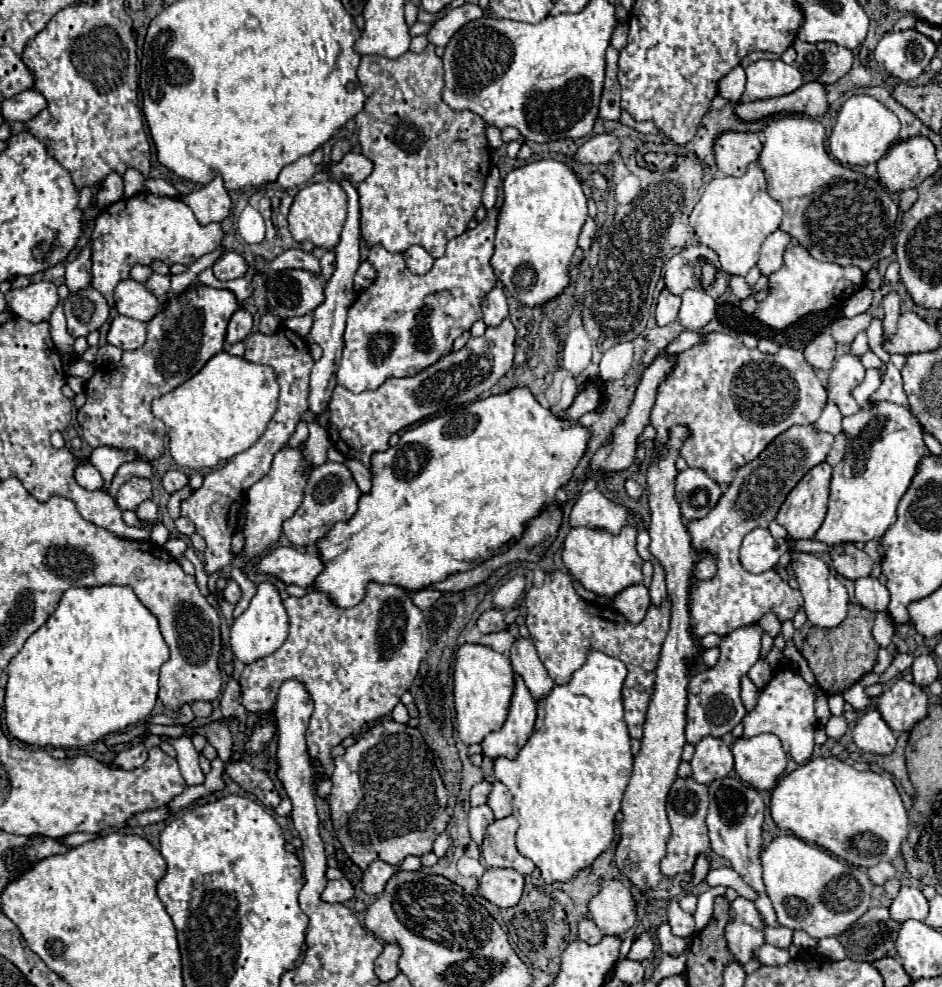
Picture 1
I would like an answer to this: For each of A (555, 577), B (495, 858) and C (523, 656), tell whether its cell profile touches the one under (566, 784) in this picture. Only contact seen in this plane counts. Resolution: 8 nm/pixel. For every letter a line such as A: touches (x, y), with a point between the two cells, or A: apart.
A: touches (622, 685)
B: touches (516, 845)
C: touches (547, 694)

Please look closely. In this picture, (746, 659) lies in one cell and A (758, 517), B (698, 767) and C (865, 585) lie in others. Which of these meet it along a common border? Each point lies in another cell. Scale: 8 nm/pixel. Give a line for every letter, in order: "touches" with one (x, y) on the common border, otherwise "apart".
A: touches (739, 627)
B: touches (705, 736)
C: apart

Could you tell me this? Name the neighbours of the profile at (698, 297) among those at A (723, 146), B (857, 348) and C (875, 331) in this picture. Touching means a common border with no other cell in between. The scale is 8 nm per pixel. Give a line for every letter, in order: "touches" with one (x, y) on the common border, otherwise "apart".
A: apart
B: apart
C: apart

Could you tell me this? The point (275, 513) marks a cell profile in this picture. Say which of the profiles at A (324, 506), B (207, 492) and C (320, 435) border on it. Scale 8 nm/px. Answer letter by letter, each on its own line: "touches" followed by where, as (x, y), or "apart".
A: touches (299, 504)
B: touches (263, 476)
C: touches (304, 459)

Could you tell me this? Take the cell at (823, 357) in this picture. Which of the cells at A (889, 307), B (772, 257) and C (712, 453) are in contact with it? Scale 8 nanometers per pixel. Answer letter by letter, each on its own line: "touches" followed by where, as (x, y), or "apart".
A: apart
B: apart
C: touches (807, 362)

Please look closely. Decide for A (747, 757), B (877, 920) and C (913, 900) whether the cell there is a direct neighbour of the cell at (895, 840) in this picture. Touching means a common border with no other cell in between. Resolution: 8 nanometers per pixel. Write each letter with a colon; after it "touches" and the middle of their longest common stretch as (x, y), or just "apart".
A: touches (776, 782)
B: apart
C: apart

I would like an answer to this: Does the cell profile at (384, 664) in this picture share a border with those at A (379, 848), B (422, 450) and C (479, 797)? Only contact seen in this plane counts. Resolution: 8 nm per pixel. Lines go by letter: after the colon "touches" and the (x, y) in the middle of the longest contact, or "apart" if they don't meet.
A: touches (380, 718)
B: touches (363, 596)
C: apart

